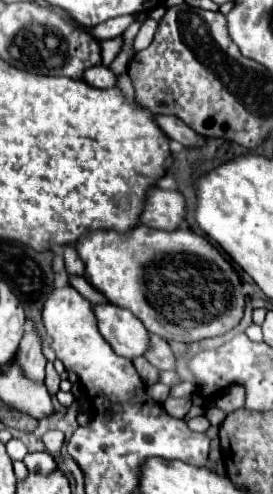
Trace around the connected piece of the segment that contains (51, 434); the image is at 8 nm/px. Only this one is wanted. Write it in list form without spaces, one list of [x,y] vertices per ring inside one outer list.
[[[48,430],[42,440],[44,440],[44,444],[46,444],[46,450],[58,460],[58,458],[60,458],[60,448],[62,448],[62,444],[64,444],[64,434],[58,432],[58,430]]]

